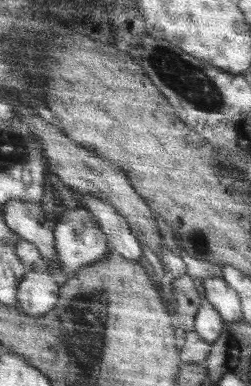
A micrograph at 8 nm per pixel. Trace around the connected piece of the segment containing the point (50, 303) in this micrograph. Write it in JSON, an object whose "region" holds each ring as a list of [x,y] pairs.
{"region":[[[41,259],[20,286],[18,307],[33,320],[40,319],[55,310],[62,288],[54,268]]]}

